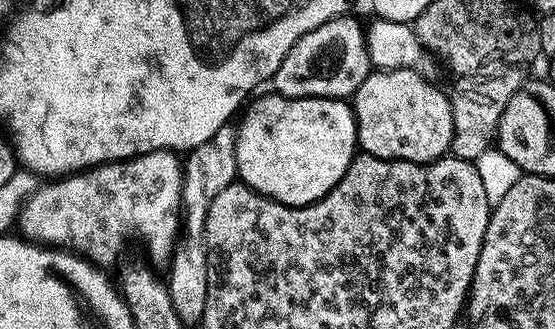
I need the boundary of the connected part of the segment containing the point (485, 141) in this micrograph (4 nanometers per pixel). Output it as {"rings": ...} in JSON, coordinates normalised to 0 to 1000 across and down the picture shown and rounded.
{"rings":[[[941,207],[910,210],[890,231],[832,234],[809,271],[813,334],[816,337],[816,422],[813,465],[818,474],[854,495],[867,459],[886,450],[899,413],[903,350],[910,350],[910,322],[933,271],[942,267],[946,225]]]}

